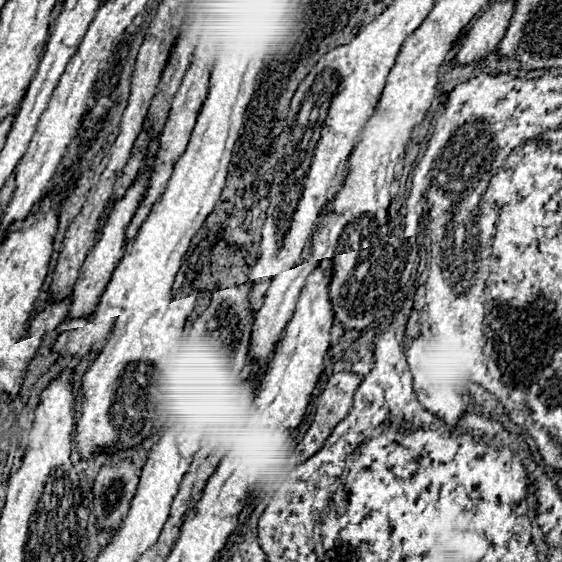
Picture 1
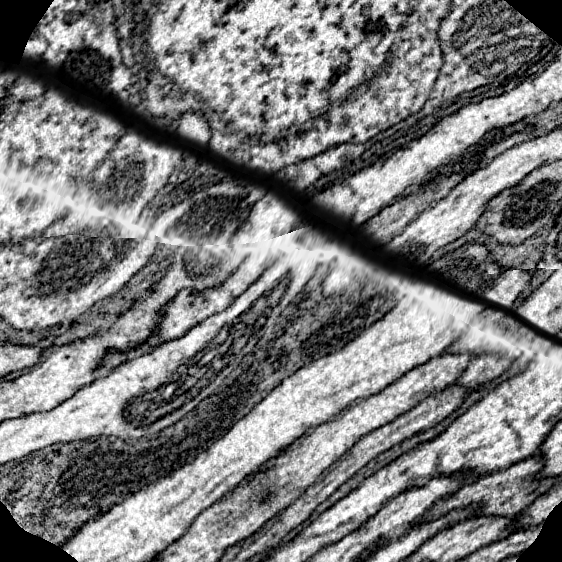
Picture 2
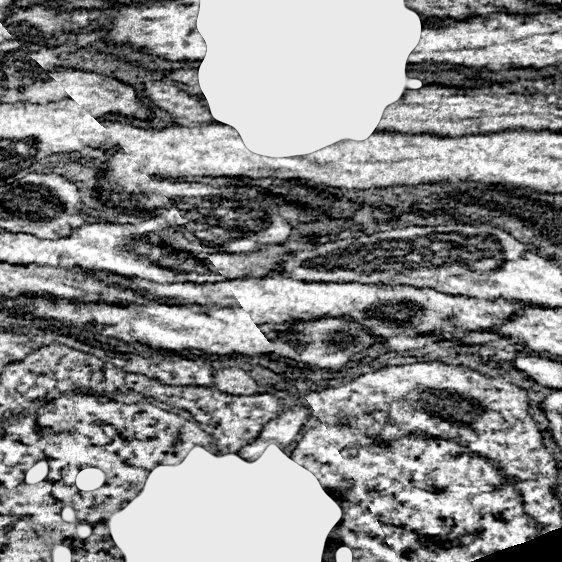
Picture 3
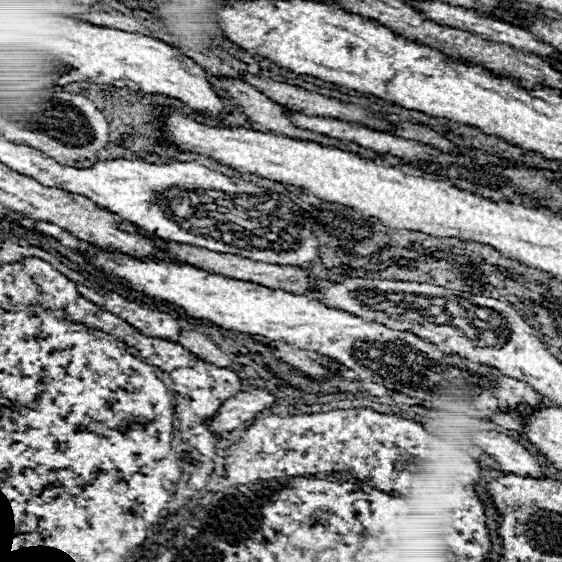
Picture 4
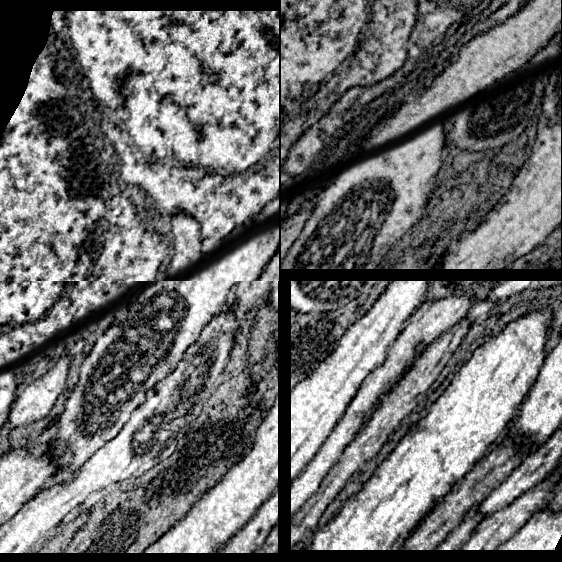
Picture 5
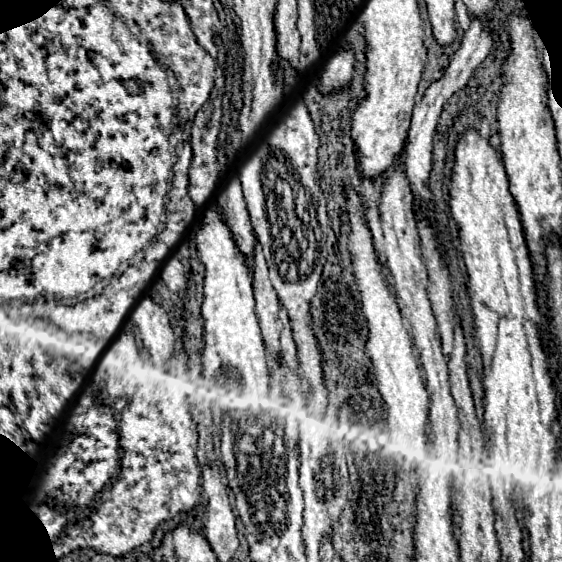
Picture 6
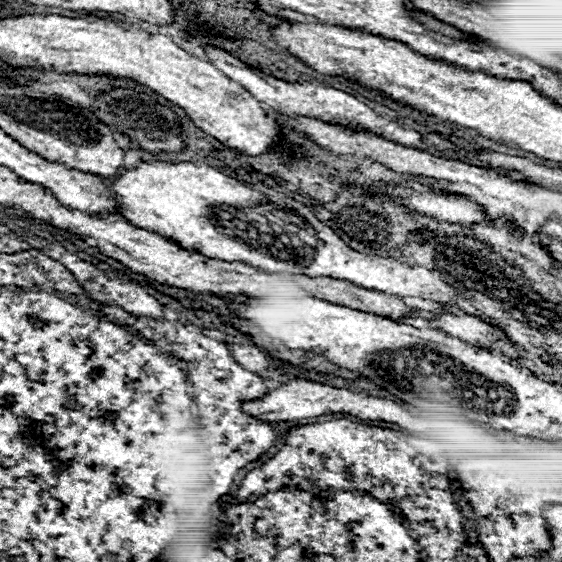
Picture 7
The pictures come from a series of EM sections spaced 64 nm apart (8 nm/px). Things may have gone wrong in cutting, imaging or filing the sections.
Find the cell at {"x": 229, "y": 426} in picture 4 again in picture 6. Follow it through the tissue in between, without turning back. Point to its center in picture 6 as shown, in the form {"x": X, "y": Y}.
{"x": 149, "y": 318}

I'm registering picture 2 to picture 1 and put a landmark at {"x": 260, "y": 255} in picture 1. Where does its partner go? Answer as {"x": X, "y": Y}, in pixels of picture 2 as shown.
{"x": 300, "y": 287}

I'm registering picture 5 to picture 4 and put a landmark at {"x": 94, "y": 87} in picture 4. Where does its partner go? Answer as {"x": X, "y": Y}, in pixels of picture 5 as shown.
{"x": 522, "y": 154}

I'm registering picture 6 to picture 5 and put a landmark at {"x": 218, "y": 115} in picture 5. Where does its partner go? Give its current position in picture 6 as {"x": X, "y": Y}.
{"x": 102, "y": 216}

